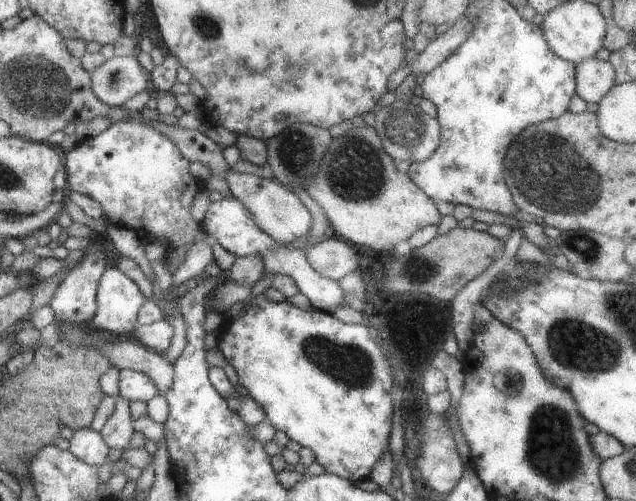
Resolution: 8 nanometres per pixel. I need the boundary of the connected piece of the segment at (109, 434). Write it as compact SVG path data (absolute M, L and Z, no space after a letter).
M115 397L116 404L111 416L105 421L98 434L104 439L105 445L111 448L123 449L134 431L128 410L128 401L122 397Z

